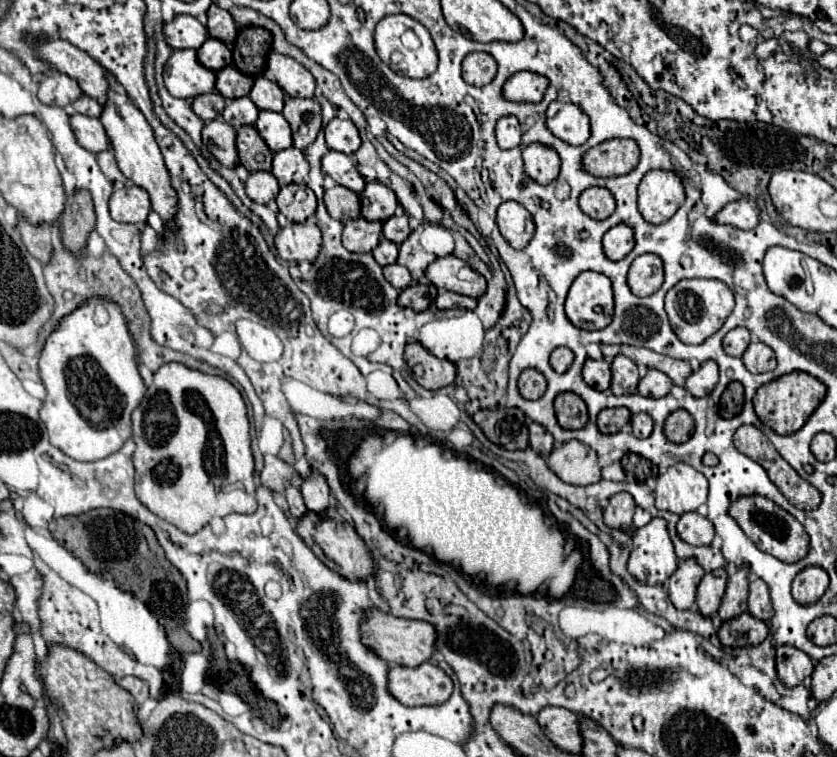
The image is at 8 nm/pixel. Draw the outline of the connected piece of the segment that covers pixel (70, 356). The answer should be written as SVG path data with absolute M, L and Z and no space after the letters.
M90 298L84 302L84 306L62 318L60 326L44 344L40 356L40 378L46 386L46 400L40 410L40 420L48 430L50 444L60 448L66 456L80 462L102 460L118 452L130 438L130 414L142 402L146 386L138 372L136 346L128 334L124 316L120 314L120 306L112 306L112 302L104 302L102 298Z

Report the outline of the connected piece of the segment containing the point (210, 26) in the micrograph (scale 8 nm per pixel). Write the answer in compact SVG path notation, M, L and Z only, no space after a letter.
M212 4L208 8L208 22L206 22L206 30L208 30L208 36L232 46L232 42L236 40L236 34L238 34L238 28L236 24L232 22L232 16L228 10L222 10L218 8L216 4Z

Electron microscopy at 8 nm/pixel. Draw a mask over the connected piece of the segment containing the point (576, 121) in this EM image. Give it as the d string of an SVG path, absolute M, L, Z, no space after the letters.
M552 102L546 110L546 128L560 140L582 146L588 140L590 126L588 116L570 102Z

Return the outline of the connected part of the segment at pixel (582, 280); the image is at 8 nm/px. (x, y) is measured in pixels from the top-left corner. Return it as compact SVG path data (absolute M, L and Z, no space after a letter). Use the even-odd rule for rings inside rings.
M582 272L566 296L566 316L582 330L602 330L612 322L614 298L612 284L604 274ZM600 306L600 312L594 308Z

